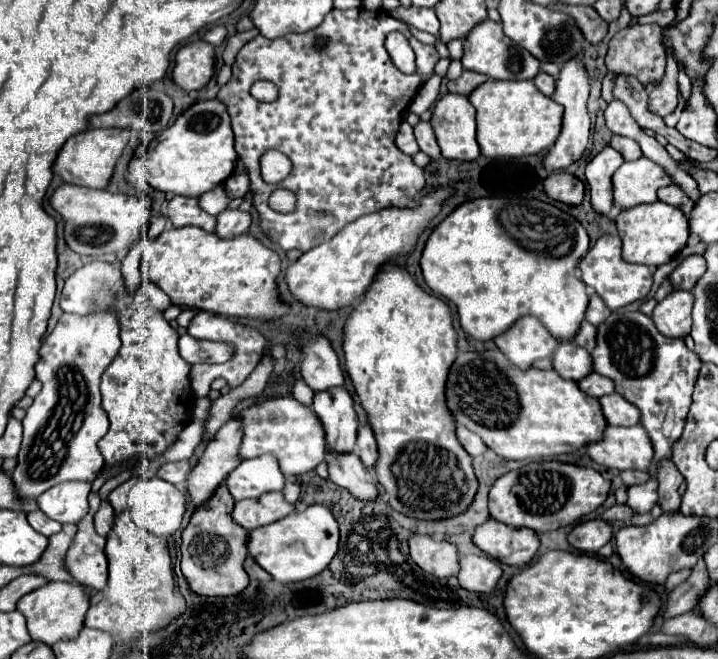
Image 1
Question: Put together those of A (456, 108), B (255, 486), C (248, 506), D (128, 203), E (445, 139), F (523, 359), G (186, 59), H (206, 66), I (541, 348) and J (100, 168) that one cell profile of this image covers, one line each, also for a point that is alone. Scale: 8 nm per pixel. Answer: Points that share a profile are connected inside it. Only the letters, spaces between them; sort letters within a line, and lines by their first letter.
A E
B
C
D
F I
G H
J

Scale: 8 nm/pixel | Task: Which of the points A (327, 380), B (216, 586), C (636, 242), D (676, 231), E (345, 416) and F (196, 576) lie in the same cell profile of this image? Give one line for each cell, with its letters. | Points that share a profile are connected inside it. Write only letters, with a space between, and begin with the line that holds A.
A
B F
C D
E

